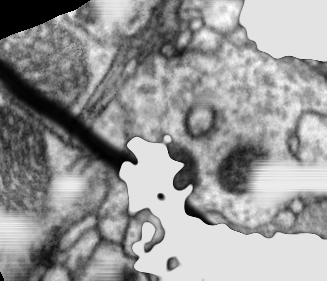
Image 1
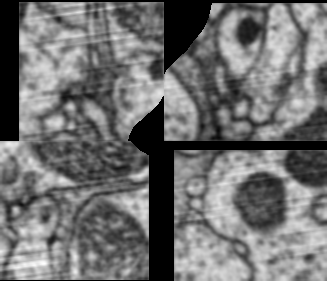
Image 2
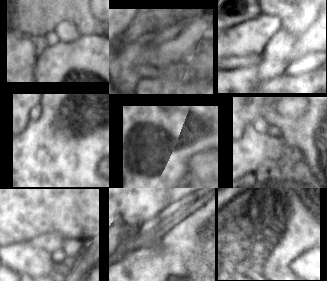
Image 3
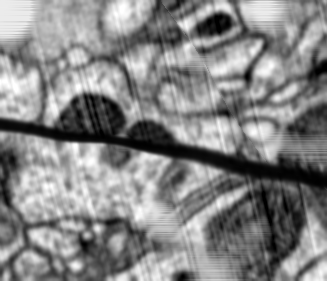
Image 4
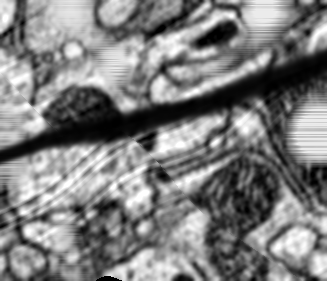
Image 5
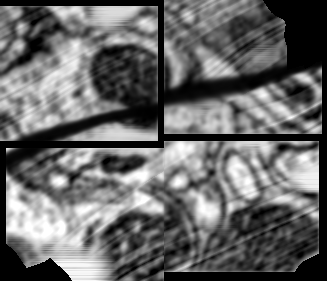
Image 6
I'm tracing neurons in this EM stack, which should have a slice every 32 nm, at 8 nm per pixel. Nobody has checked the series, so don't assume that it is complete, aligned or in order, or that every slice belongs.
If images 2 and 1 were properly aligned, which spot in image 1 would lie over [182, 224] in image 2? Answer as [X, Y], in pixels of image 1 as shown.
[320, 199]

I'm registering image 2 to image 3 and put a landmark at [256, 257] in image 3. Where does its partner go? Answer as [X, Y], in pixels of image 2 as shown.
[143, 256]

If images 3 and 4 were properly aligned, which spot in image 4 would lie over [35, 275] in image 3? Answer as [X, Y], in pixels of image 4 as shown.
[64, 255]

